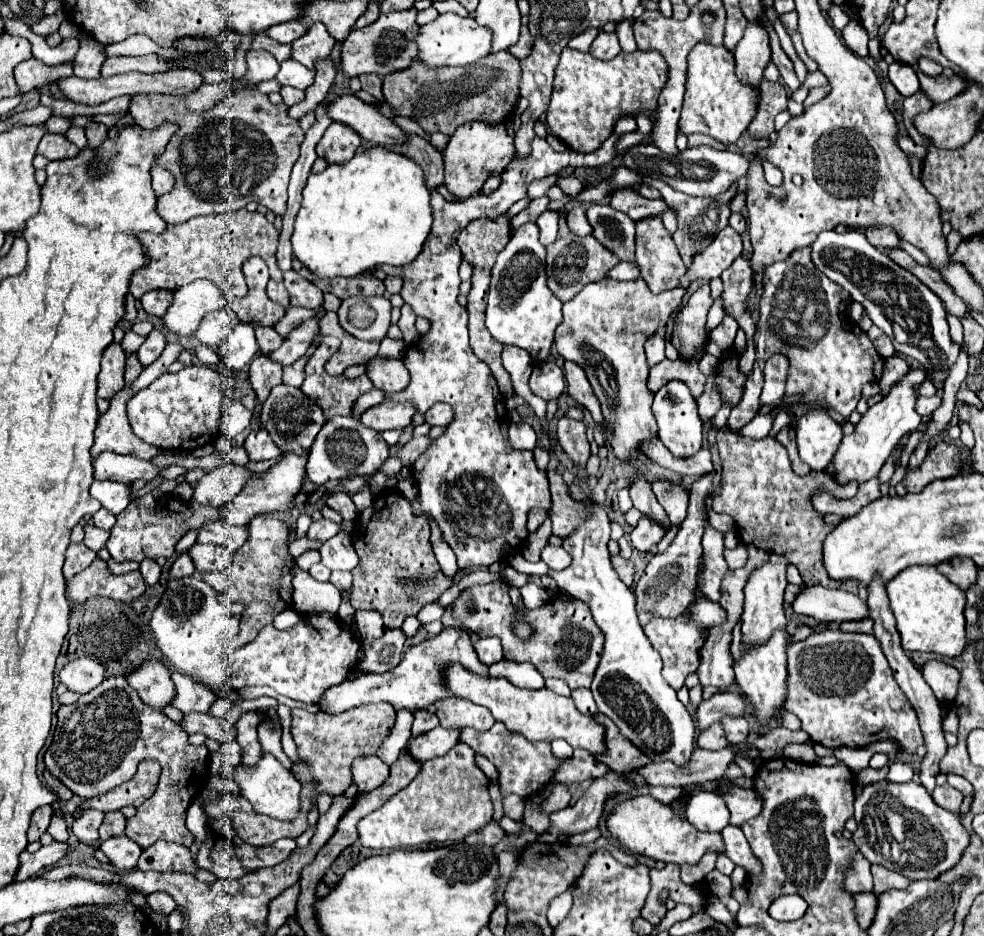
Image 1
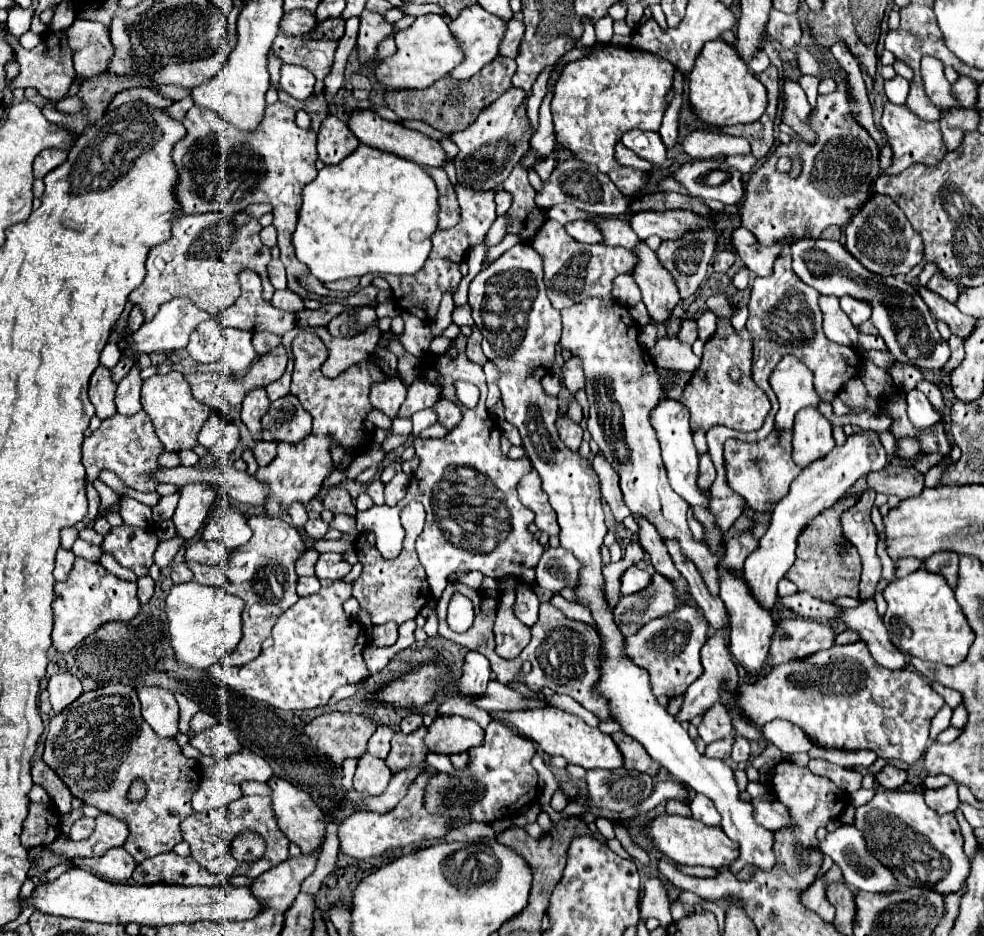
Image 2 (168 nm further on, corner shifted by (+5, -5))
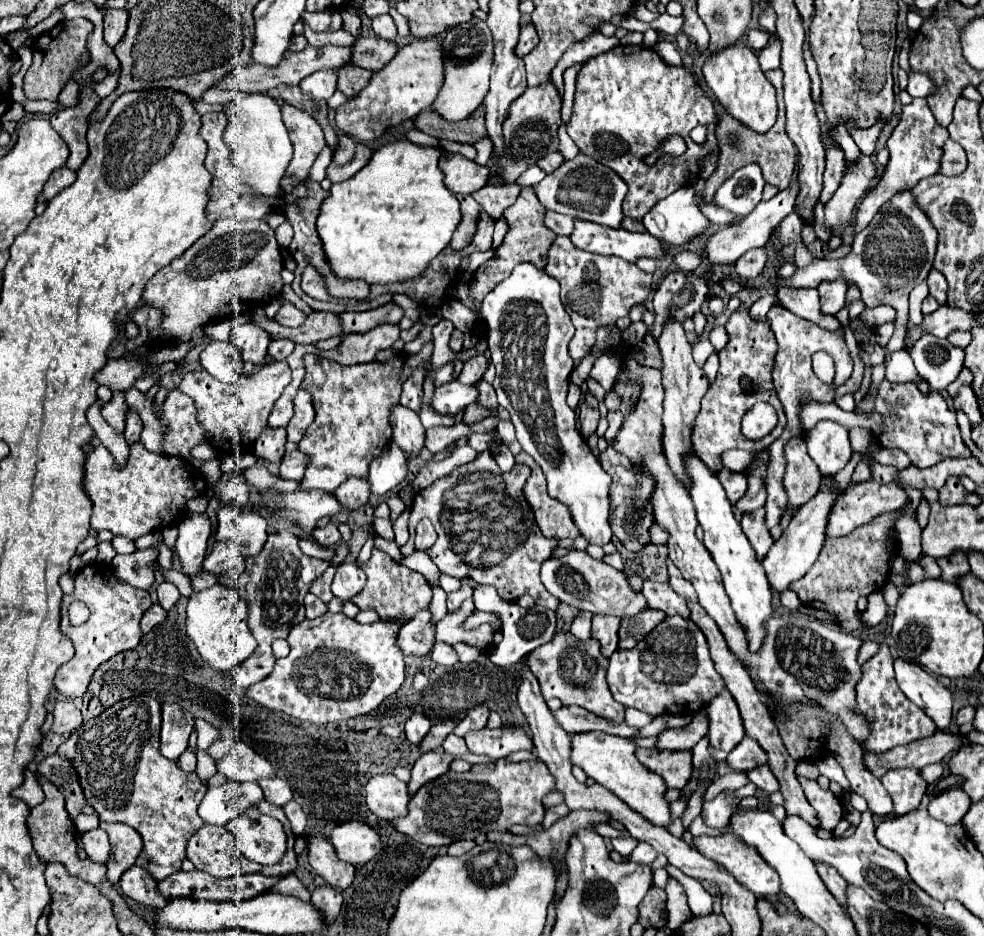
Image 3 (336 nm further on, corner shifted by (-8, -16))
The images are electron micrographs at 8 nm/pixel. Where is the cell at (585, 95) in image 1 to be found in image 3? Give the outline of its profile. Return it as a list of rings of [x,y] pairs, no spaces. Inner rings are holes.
[[[643,46],[613,48],[583,64],[577,74],[577,90],[567,134],[583,154],[615,170],[629,186],[623,200],[623,214],[643,220],[643,216],[679,186],[695,184],[699,176],[699,158],[717,148],[715,110],[711,100],[685,68],[669,66],[661,56]],[[695,126],[707,126],[707,140],[695,144],[689,132]],[[669,136],[681,136],[687,142],[687,152],[679,158],[664,156],[653,168],[643,164],[643,158],[663,144]]]

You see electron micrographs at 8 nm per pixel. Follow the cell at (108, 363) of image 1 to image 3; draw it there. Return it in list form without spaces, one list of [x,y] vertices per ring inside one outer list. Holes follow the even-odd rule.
[[[95,400],[93,406],[87,410],[87,420],[93,426],[97,438],[101,440],[101,444],[109,448],[109,452],[113,454],[117,464],[125,464],[127,458],[129,458],[129,444],[127,444],[127,440],[121,432],[117,432],[109,422],[103,420],[101,408],[103,408],[103,402]]]

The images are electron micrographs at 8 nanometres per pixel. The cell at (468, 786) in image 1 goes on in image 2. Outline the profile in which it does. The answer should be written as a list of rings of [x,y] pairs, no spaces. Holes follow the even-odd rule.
[[[426,769],[414,785],[408,789],[408,795],[388,813],[372,813],[372,811],[358,811],[350,817],[346,817],[338,827],[338,839],[340,839],[340,851],[354,859],[368,859],[378,857],[390,847],[404,847],[410,843],[418,843],[424,839],[444,839],[446,831],[450,831],[448,817],[434,817],[424,809],[424,785],[430,777],[434,777],[434,769]]]

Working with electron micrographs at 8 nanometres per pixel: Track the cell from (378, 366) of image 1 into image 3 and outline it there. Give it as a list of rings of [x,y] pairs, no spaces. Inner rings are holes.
[[[395,404],[391,408],[391,428],[393,428],[393,442],[413,456],[423,448],[425,428],[419,422],[419,414],[407,406]]]

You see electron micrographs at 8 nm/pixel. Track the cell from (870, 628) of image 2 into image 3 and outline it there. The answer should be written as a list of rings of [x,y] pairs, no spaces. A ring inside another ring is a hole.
[[[895,658],[895,678],[901,692],[933,718],[939,730],[951,724],[951,692],[919,664]]]

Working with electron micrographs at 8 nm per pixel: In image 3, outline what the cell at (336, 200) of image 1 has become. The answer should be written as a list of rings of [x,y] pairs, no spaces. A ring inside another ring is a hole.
[[[409,140],[391,142],[387,146],[381,146],[377,152],[373,152],[369,164],[365,168],[361,168],[361,172],[357,172],[357,176],[331,186],[329,198],[325,198],[321,204],[321,212],[317,218],[317,232],[319,232],[319,238],[323,242],[323,252],[325,252],[327,264],[337,278],[341,278],[341,280],[363,280],[367,284],[395,284],[395,282],[403,282],[403,280],[415,280],[417,276],[421,276],[421,272],[425,272],[425,268],[429,268],[429,264],[437,258],[437,254],[449,246],[449,240],[451,240],[451,236],[453,236],[453,232],[461,220],[461,212],[459,212],[457,198],[443,184],[443,172],[439,170],[437,162],[439,162],[437,148],[417,146]]]

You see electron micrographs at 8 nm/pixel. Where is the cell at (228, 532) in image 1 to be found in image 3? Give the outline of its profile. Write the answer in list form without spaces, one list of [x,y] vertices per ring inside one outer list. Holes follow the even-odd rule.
[[[223,506],[217,512],[217,540],[233,540],[239,544],[241,556],[251,558],[261,552],[267,540],[267,520],[253,510],[241,510],[237,506]]]

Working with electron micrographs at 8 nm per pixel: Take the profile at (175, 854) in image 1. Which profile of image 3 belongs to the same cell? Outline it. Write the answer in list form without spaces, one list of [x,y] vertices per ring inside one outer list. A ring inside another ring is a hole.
[[[179,870],[173,872],[173,876],[167,876],[165,880],[157,882],[157,892],[161,896],[167,898],[203,898],[203,900],[231,900],[231,902],[241,902],[241,900],[249,900],[261,892],[267,892],[273,884],[277,882],[277,878],[267,878],[263,874],[249,874],[249,876],[233,876],[233,878],[215,878],[209,874],[203,874],[201,870]]]

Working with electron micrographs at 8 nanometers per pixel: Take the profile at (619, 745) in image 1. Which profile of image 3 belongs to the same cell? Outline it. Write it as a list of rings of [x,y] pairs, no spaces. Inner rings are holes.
[[[637,748],[637,760],[651,772],[659,774],[665,780],[667,788],[677,788],[677,790],[681,790],[691,778],[693,772],[691,754],[693,754],[691,750],[657,752],[657,748]]]

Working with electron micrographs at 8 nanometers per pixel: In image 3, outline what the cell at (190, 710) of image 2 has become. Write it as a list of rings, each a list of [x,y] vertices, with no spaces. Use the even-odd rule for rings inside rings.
[[[201,718],[195,720],[195,732],[197,732],[197,748],[199,750],[207,750],[215,740],[221,738],[219,730]]]

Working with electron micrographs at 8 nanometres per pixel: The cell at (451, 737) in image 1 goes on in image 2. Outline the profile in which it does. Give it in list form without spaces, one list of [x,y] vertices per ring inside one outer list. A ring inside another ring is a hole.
[[[444,715],[438,717],[426,737],[426,745],[430,751],[440,751],[440,753],[464,753],[472,747],[478,747],[484,743],[484,729],[464,717],[456,715]]]

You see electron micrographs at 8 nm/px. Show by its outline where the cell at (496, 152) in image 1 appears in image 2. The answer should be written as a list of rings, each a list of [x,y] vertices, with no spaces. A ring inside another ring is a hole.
[[[510,87],[502,93],[494,103],[490,103],[472,127],[454,133],[450,139],[460,147],[460,153],[454,159],[458,183],[476,191],[496,189],[510,175],[514,165],[528,153],[532,125],[528,117],[518,117],[516,109],[526,103],[526,91],[518,87]]]

